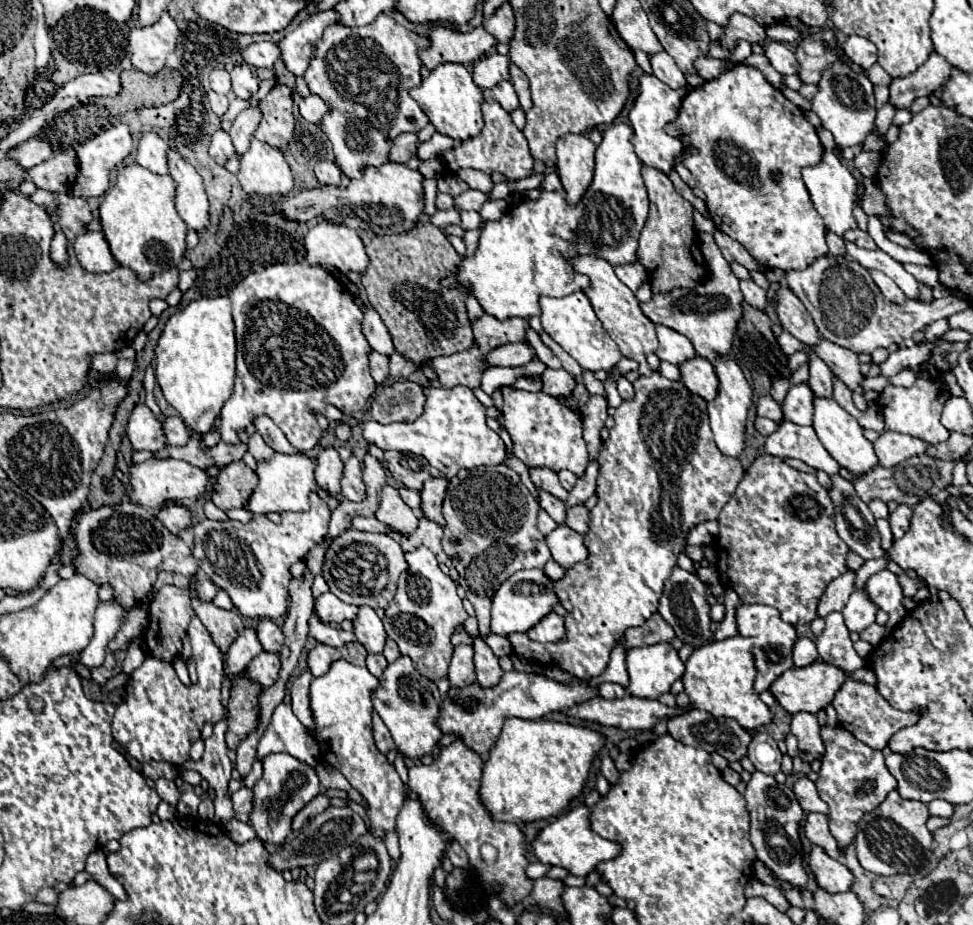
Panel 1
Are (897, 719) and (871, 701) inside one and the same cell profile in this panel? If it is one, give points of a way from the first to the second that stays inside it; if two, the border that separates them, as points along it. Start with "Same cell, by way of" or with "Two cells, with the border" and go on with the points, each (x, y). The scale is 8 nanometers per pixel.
Same cell, by way of (881, 716)

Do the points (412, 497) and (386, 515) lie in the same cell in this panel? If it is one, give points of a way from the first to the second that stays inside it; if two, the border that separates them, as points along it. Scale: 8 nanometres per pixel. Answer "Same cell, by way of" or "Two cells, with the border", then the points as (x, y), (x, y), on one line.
Two cells, with the border (398, 488), (398, 492), (401, 496), (401, 499), (403, 499), (403, 501), (414, 511), (414, 514), (418, 516)

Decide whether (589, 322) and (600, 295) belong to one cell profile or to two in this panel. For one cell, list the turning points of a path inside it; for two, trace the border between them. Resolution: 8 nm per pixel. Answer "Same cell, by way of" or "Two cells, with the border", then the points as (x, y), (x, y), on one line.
Two cells, with the border (585, 292), (585, 295), (591, 300), (591, 305), (597, 317), (603, 322), (605, 329), (611, 334), (611, 339), (619, 346), (624, 356)

